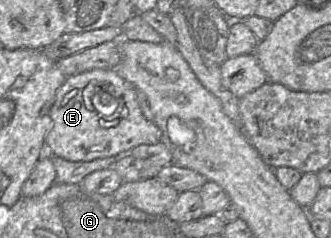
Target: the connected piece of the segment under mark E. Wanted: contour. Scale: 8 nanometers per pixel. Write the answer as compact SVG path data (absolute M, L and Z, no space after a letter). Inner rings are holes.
M93 69L66 77L56 91L50 115L52 125L45 136L46 152L70 161L91 161L97 158L122 156L140 144L158 143L162 137L160 128L143 115L135 87L119 76L114 69ZM98 89L107 90L117 99L118 108L113 115L104 115L92 107L90 98ZM124 107L128 109L128 115L119 121Z

